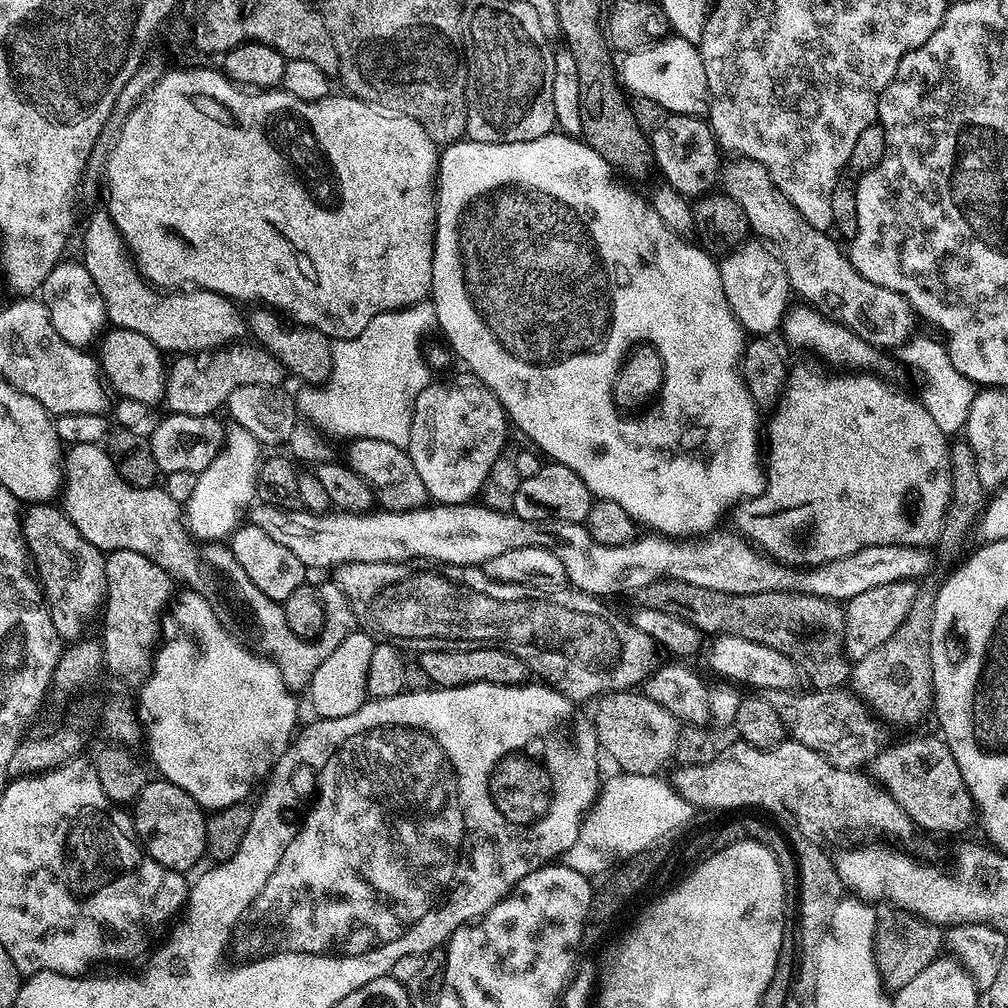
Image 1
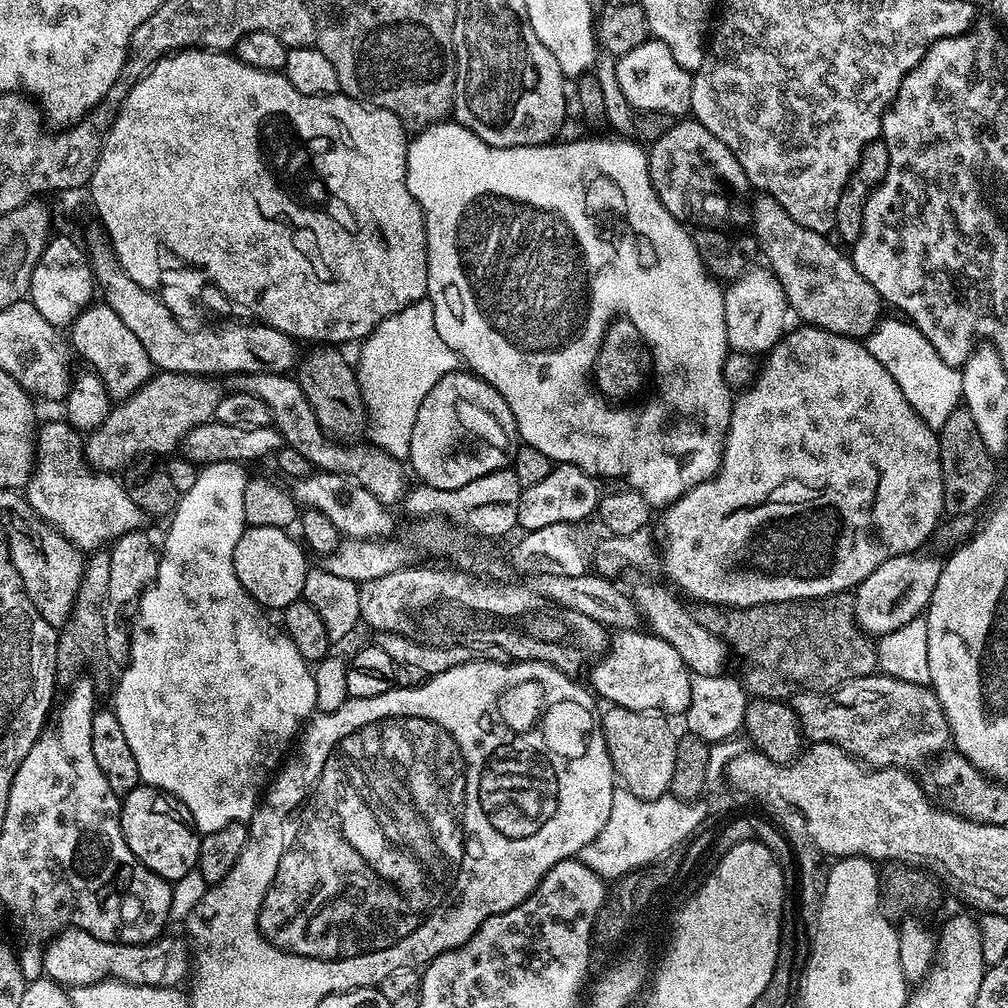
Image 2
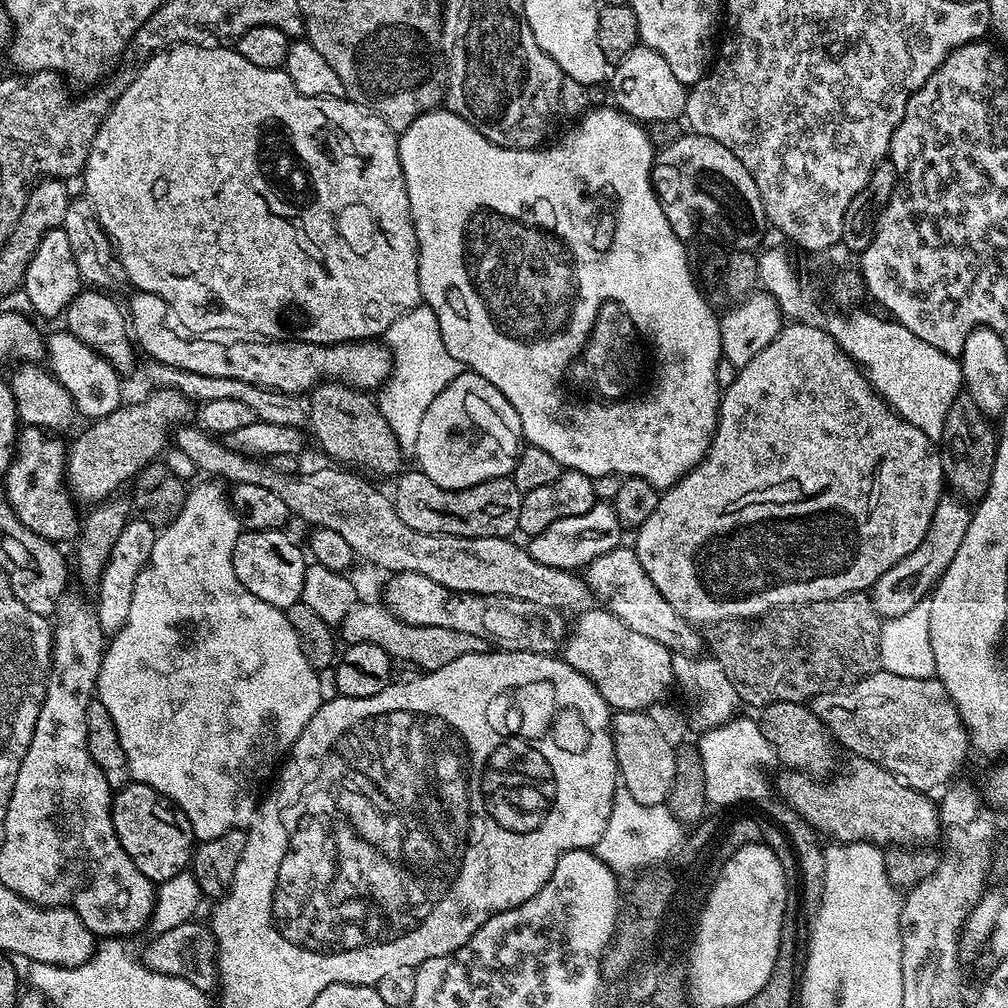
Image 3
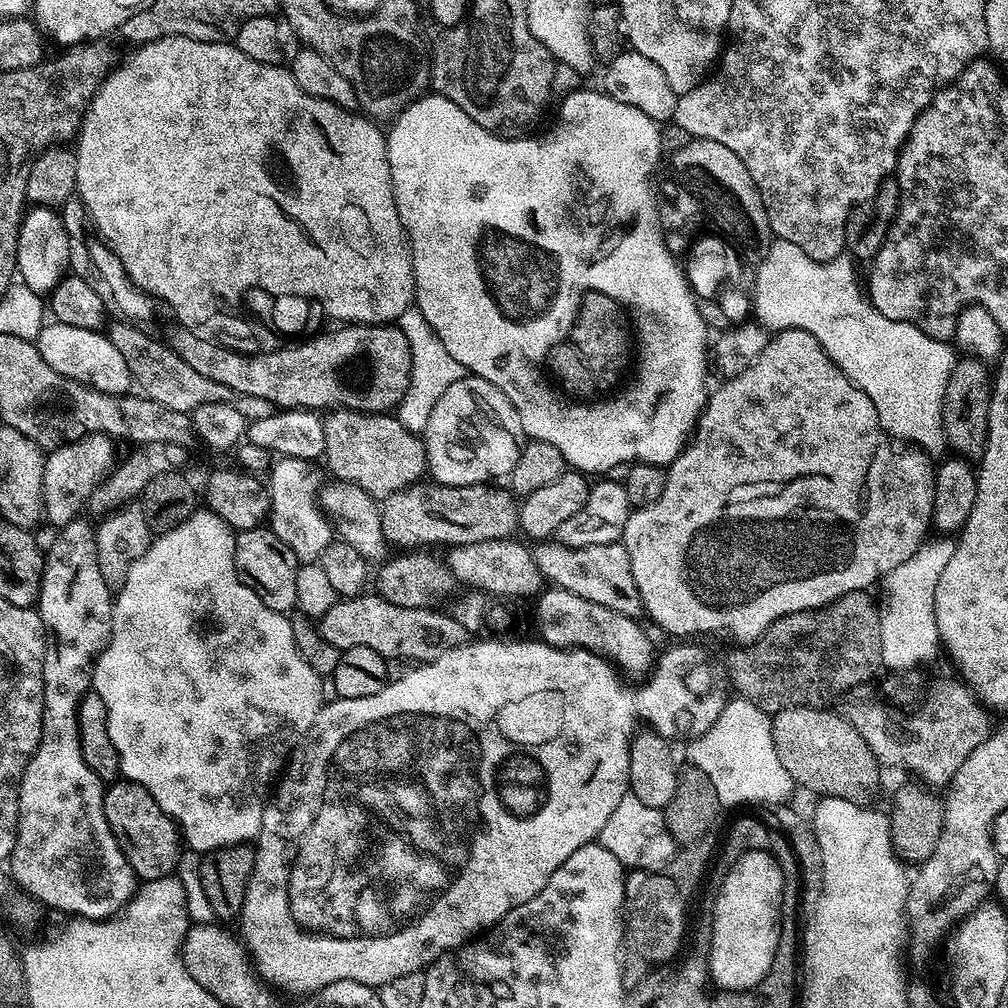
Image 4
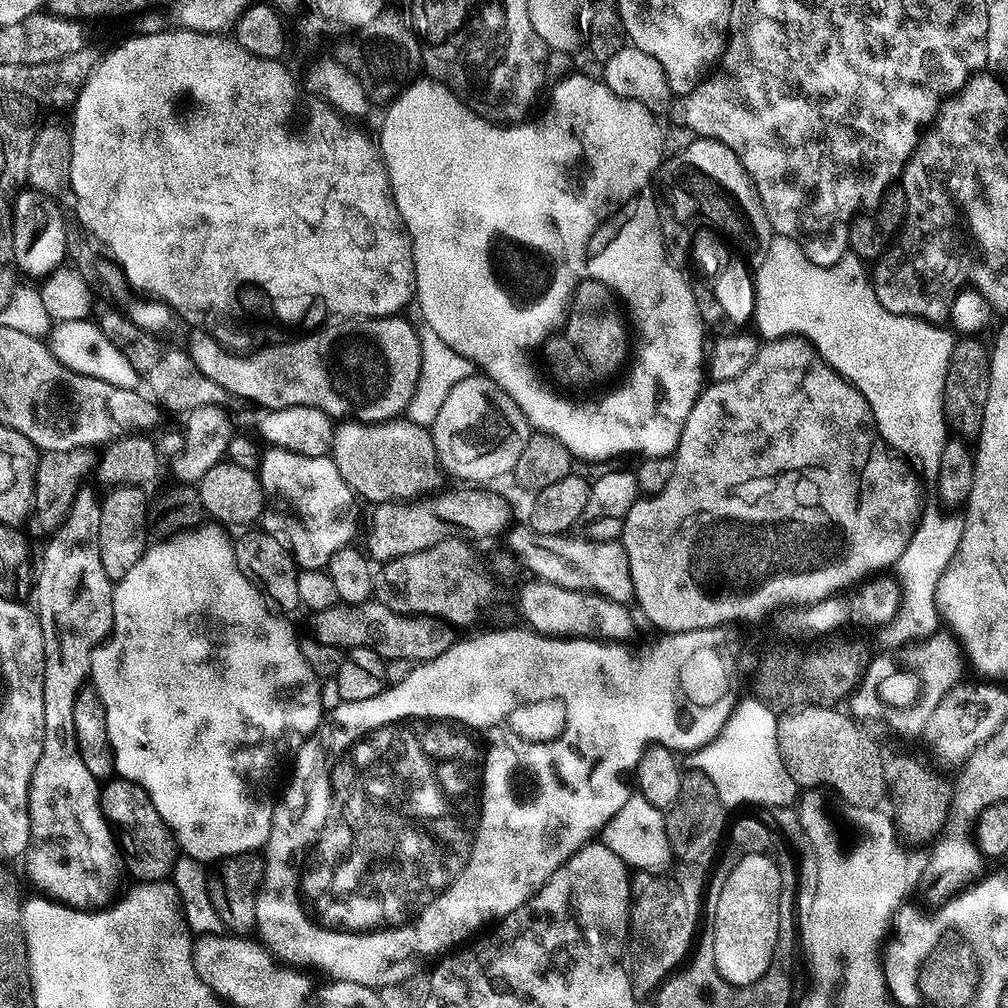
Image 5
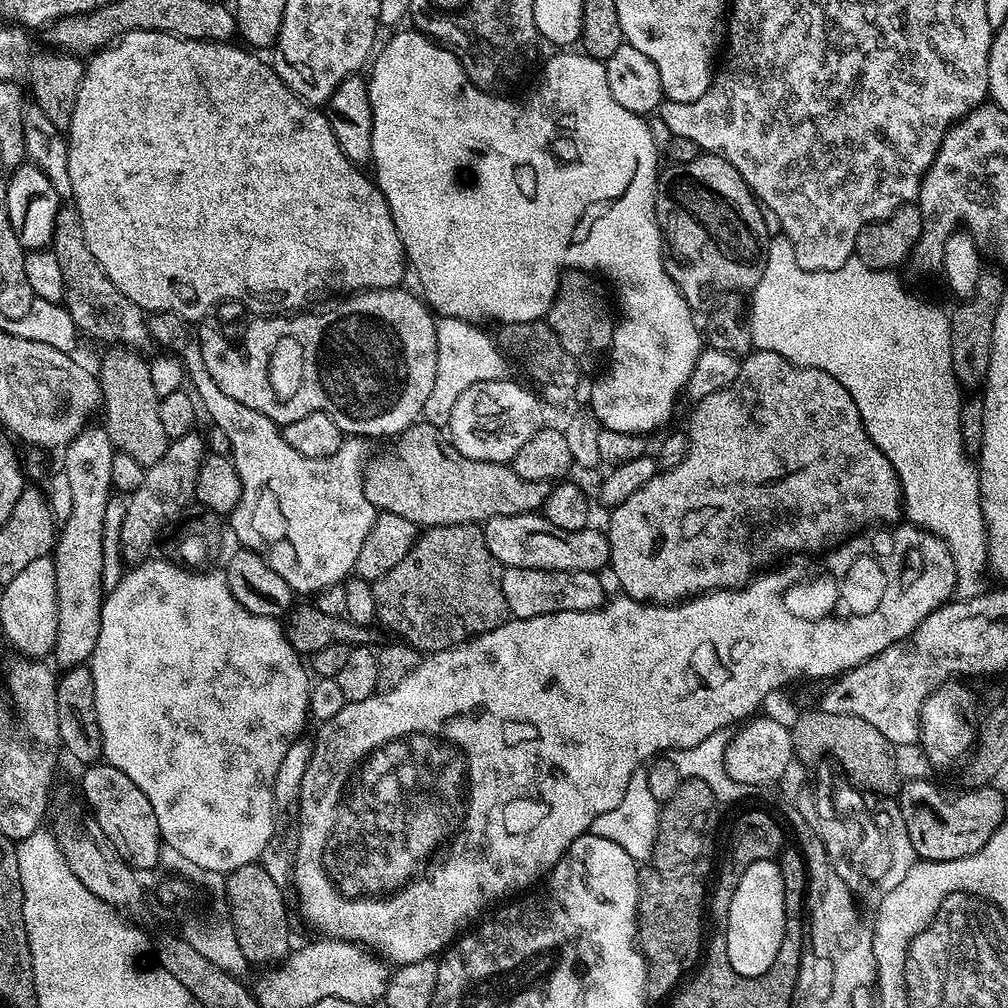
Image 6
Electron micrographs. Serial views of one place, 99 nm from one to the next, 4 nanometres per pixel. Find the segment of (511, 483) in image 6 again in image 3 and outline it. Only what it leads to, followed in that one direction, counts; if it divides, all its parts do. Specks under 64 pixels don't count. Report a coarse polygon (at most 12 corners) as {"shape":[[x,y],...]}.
{"shape":[[343,382],[307,397],[329,461],[392,478],[402,453],[379,403]]}

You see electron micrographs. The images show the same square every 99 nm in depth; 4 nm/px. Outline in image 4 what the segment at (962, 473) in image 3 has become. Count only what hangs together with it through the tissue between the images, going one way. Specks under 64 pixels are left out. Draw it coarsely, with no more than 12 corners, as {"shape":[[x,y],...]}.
{"shape":[[957,359],[942,406],[944,438],[979,461],[988,441],[990,372]]}

